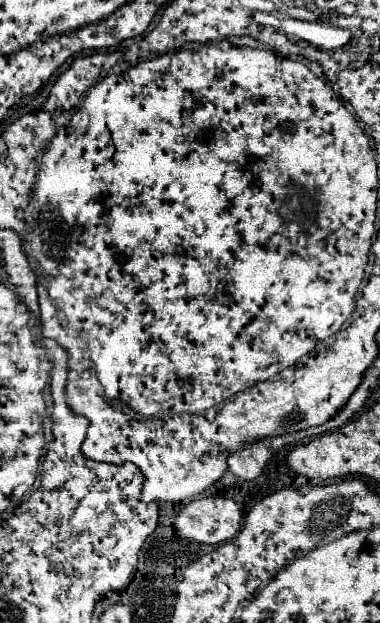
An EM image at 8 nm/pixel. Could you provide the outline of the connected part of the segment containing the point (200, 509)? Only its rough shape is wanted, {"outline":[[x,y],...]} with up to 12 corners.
{"outline":[[227,495],[181,507],[175,529],[199,543],[225,543],[241,527]]}

